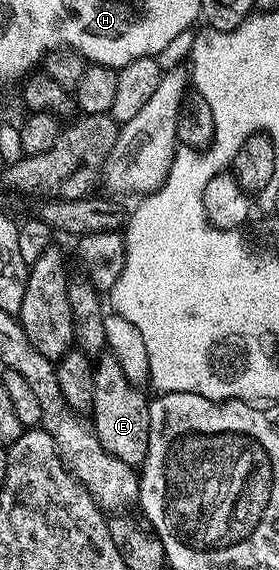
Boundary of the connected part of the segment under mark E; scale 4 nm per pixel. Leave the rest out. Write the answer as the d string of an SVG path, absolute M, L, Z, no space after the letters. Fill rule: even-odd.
M106 352L93 363L94 387L92 388L92 429L95 436L104 444L104 448L124 464L138 468L146 459L148 452L148 428L150 427L150 402L142 395L143 391L124 376L124 370L114 358Z

